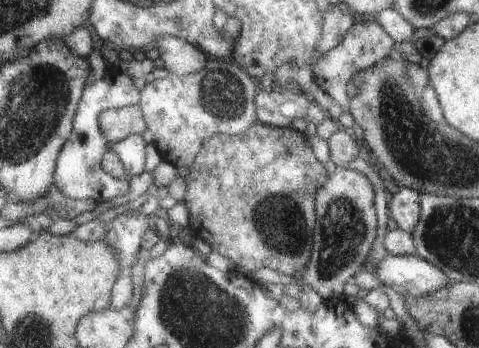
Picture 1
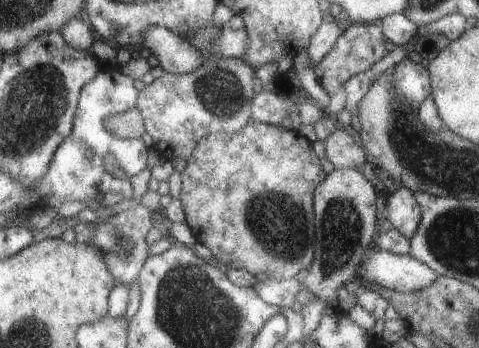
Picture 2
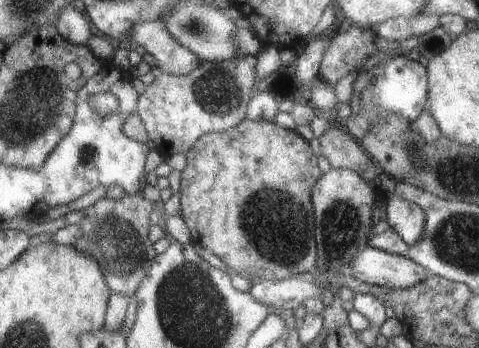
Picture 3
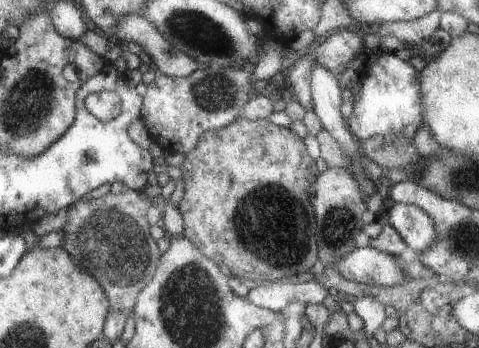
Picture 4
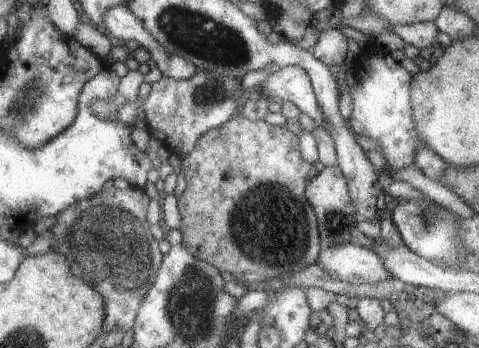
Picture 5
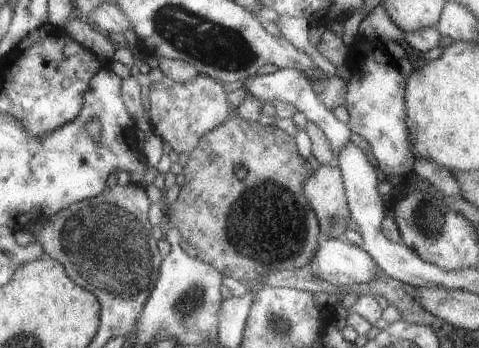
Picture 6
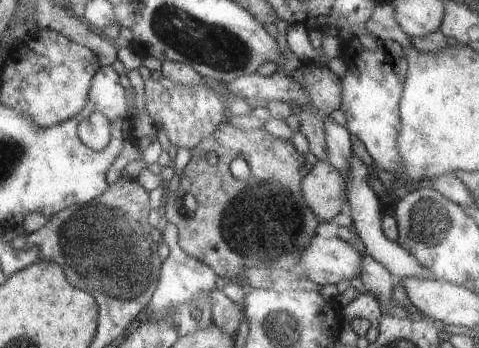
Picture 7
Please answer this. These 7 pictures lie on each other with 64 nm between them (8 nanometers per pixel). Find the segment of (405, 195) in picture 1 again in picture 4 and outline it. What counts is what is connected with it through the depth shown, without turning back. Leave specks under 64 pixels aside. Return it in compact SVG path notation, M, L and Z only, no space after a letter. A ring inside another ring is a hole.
M393 204L383 212L383 220L395 230L401 242L415 254L427 250L435 242L435 226L431 216L413 204Z

